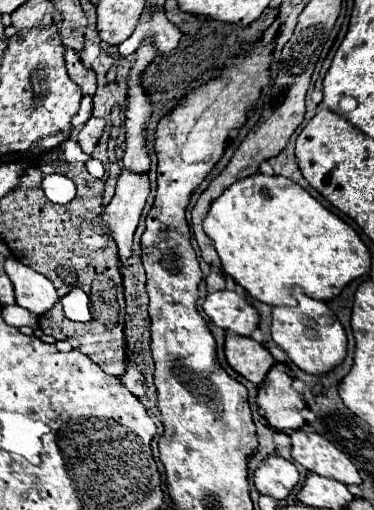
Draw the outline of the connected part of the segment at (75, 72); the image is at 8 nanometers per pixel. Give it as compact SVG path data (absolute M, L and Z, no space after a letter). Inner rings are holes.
M67 50L65 52L65 62L67 62L67 74L71 76L71 80L75 84L79 84L83 96L93 96L95 94L95 84L97 84L97 78L95 78L95 72L93 70L87 70L79 56L75 54L75 50Z

